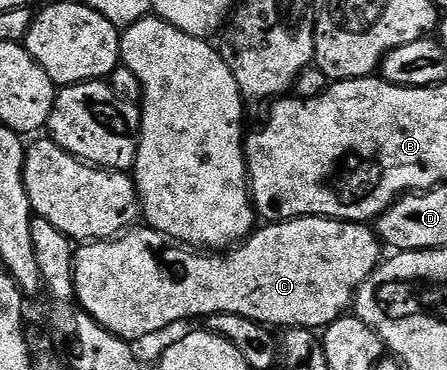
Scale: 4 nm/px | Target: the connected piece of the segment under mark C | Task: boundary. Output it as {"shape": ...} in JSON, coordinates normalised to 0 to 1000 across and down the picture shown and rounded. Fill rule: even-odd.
{"shape":[[[649,589],[644,600],[609,600],[577,614],[532,670],[510,673],[506,681],[456,681],[445,670],[430,670],[416,659],[403,659],[391,646],[369,638],[360,627],[336,616],[293,616],[266,635],[264,643],[242,643],[237,654],[199,654],[179,662],[168,676],[168,803],[183,838],[226,886],[253,897],[266,914],[304,919],[327,903],[356,903],[416,859],[461,862],[474,849],[537,849],[568,870],[584,870],[600,884],[617,886],[729,886],[756,859],[779,846],[781,830],[792,819],[794,789],[803,770],[852,716],[848,697],[848,665],[852,646],[828,608],[808,600],[761,600],[756,589]]]}

